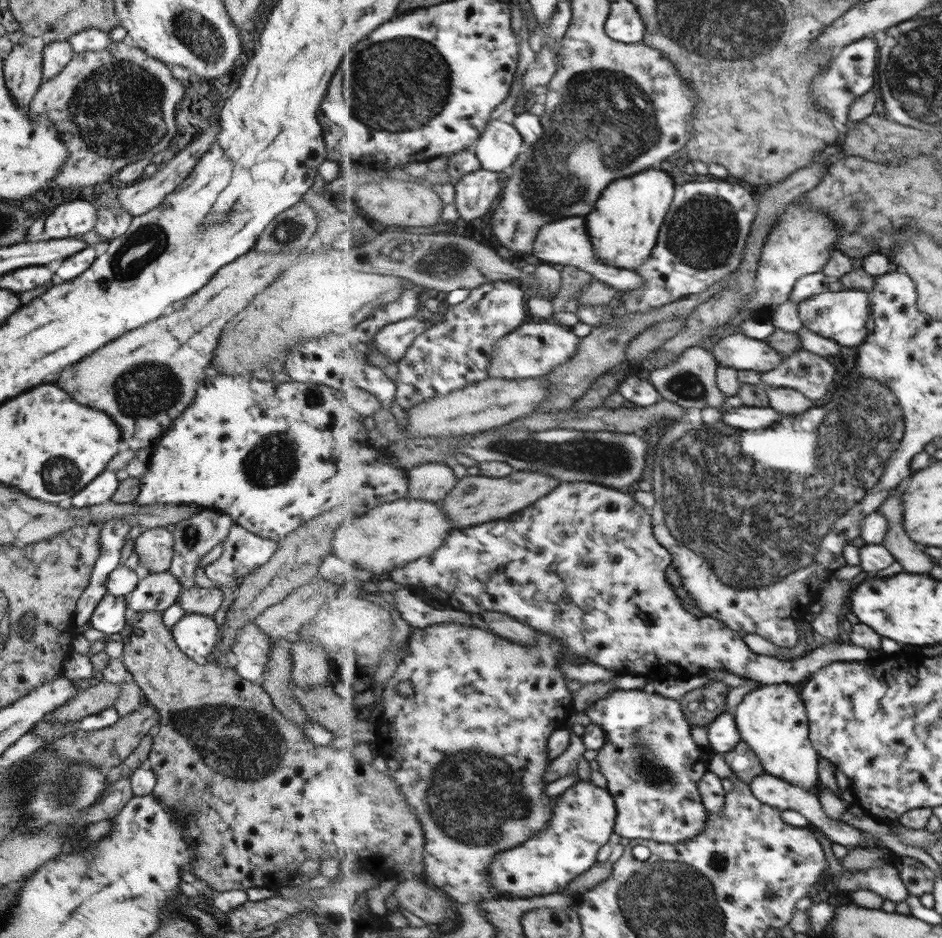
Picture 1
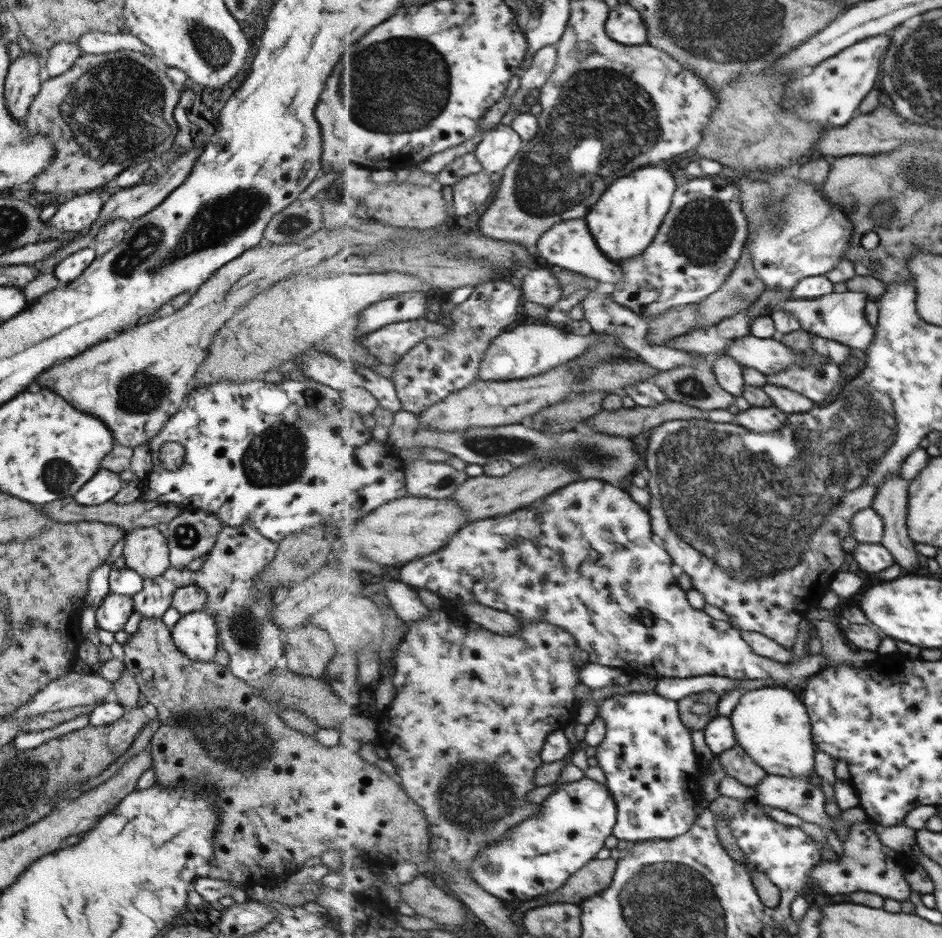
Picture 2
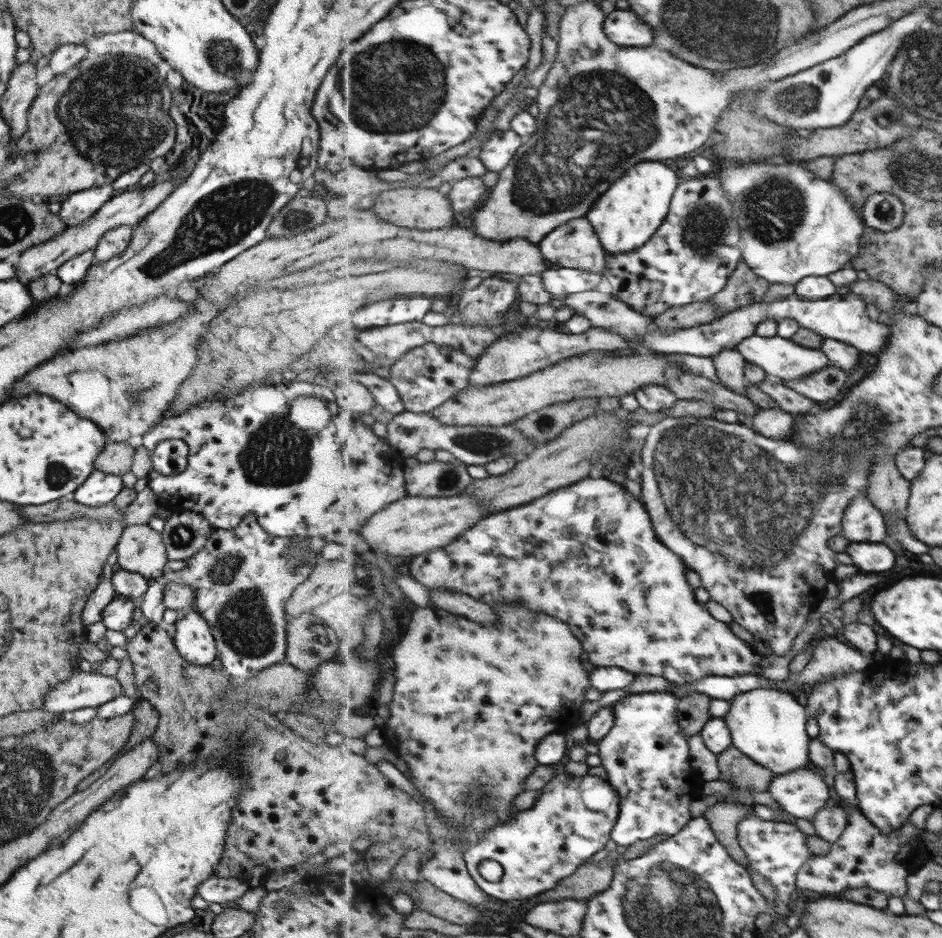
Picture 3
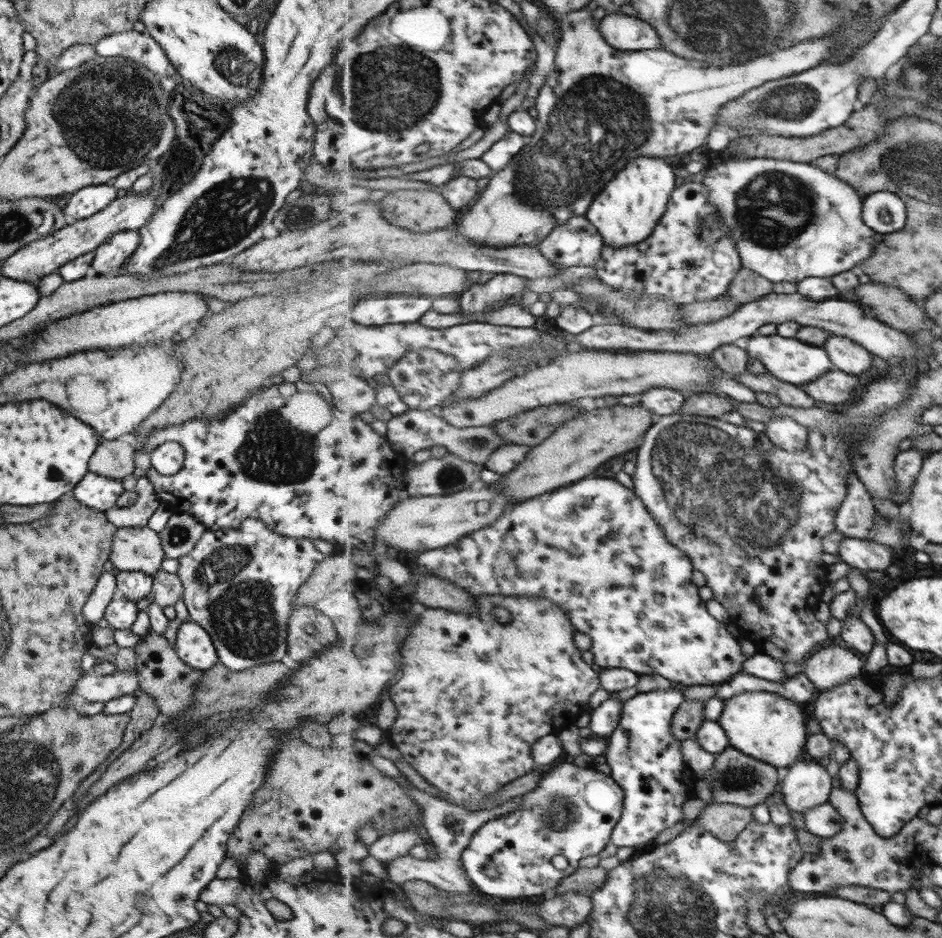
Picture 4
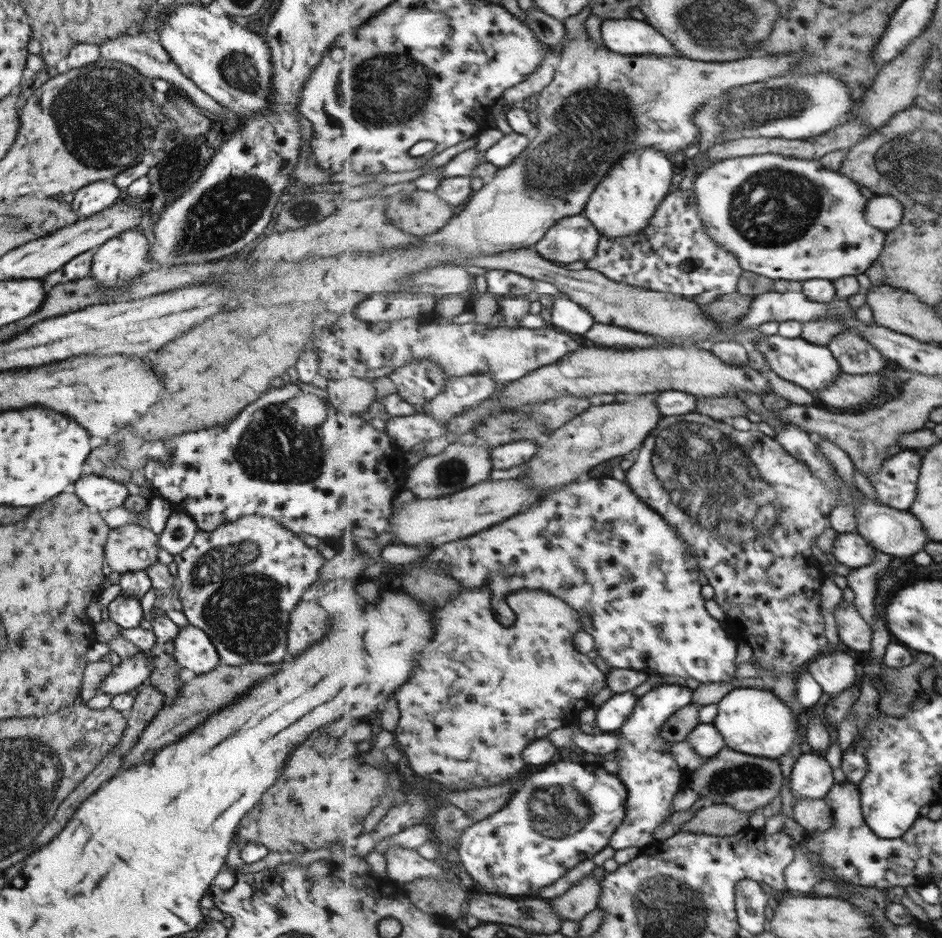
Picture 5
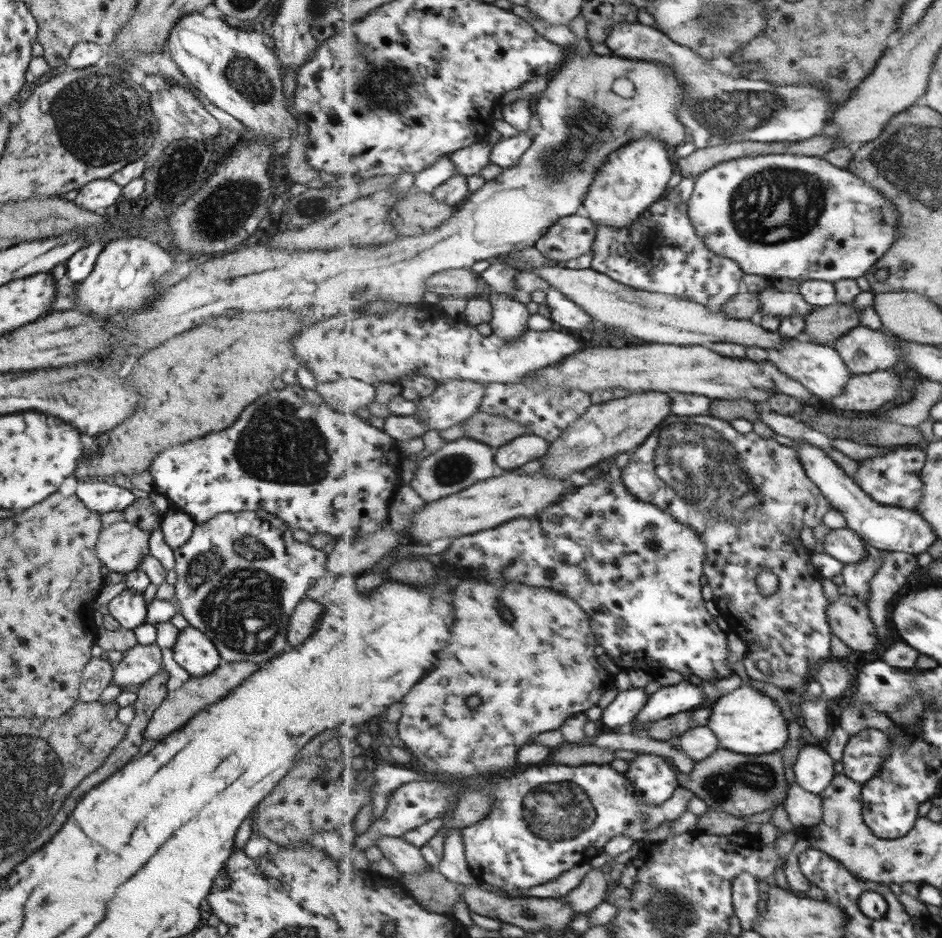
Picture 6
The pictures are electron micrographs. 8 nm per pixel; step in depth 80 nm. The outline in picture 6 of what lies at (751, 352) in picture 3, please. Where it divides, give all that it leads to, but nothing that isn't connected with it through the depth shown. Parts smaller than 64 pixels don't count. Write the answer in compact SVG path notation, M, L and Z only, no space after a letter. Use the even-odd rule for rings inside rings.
M796 338L785 341L779 349L769 349L770 362L775 363L787 377L801 382L811 393L815 395L816 400L832 400L845 391L849 379L851 379L850 370L847 363L844 363L839 352L832 345L813 344L809 341L799 341Z

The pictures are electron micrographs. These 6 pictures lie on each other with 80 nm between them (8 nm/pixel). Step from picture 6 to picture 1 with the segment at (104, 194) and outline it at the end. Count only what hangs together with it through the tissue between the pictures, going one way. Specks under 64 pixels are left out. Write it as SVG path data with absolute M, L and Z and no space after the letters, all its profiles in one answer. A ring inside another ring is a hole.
M84 199L59 202L48 212L42 232L45 239L77 237L92 230L98 206Z

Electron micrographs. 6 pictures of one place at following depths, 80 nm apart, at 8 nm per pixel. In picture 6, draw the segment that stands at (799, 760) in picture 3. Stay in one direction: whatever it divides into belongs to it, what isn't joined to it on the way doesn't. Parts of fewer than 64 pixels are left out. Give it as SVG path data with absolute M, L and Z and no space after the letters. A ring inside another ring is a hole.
M743 660L732 665L733 672L741 678L741 686L737 690L723 695L711 707L713 709L708 727L713 730L720 740L722 748L741 754L774 753L789 740L789 726L781 708L775 700L766 696L748 683L749 676Z

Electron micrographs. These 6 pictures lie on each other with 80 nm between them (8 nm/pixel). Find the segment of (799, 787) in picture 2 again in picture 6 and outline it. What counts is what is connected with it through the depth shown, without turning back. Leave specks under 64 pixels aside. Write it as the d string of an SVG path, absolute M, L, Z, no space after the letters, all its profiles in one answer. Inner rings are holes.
M819 744L802 745L793 764L795 782L811 794L821 795L834 781L835 762L827 749Z

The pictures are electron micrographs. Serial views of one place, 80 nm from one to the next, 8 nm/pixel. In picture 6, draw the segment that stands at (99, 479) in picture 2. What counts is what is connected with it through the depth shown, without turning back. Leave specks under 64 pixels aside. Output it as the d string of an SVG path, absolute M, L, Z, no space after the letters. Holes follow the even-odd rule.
M91 480L76 484L74 495L93 512L122 511L134 501L130 490L114 485L111 481Z

